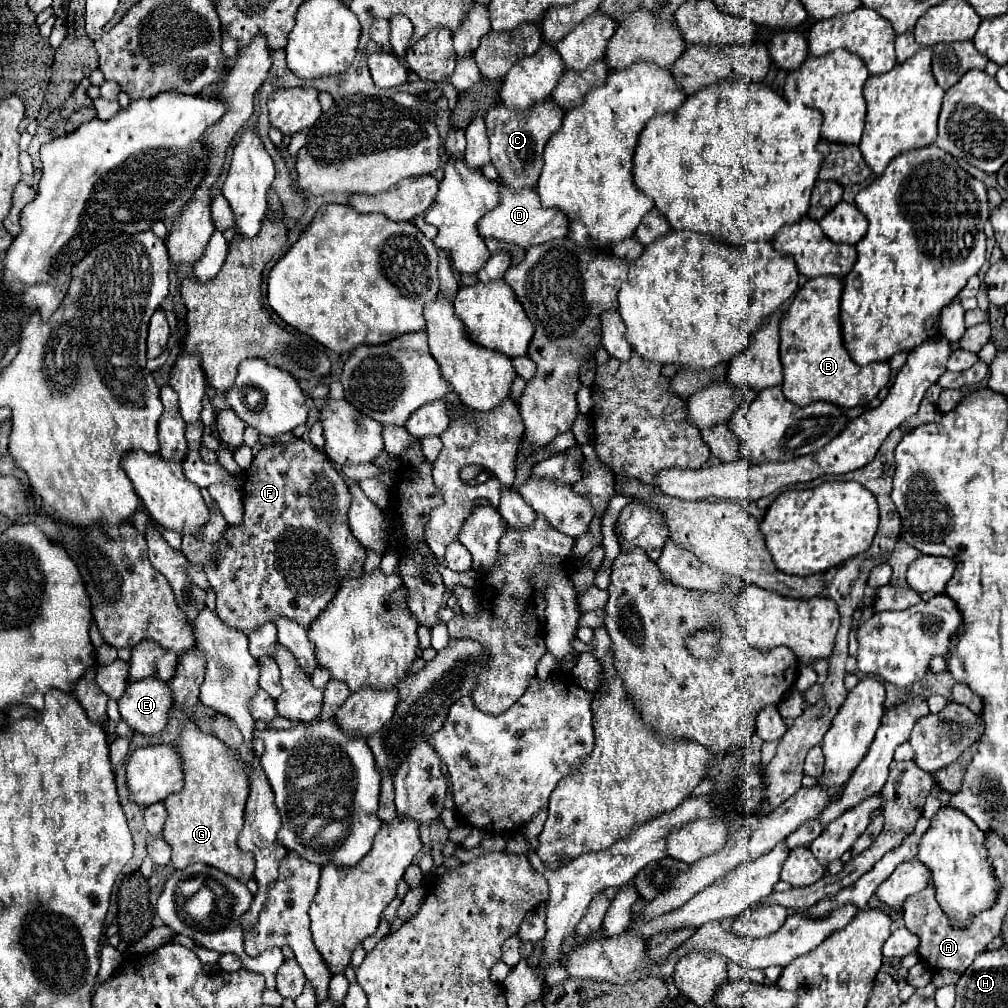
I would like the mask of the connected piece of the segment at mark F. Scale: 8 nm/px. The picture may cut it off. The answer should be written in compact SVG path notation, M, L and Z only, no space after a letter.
M296 439L292 443L274 443L274 445L266 445L260 449L260 453L254 457L248 473L244 475L244 491L242 491L242 503L244 503L244 521L236 527L230 527L224 531L224 537L220 539L220 545L216 545L216 561L212 561L212 565L208 565L208 569L204 569L214 593L216 593L216 613L220 615L222 621L226 621L232 627L238 627L244 633L254 631L258 625L266 623L266 621L276 621L278 617L288 617L292 621L298 621L300 625L308 627L322 611L324 607L330 603L330 599L334 597L334 593L340 587L340 581L344 577L360 577L364 561L366 561L366 549L352 537L352 531L348 529L348 507L350 507L350 491L344 483L344 479L338 475L338 471L334 469L334 465L326 459L326 455L316 449L312 443L306 443L304 439Z

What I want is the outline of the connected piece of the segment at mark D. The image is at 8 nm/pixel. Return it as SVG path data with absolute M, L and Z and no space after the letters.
M500 181L500 205L496 209L492 209L492 213L486 213L486 217L478 223L478 229L480 229L482 237L496 237L500 241L526 249L532 245L546 243L550 239L566 237L570 231L570 223L568 223L568 217L564 211L544 209L540 205L540 199L538 199L538 193L534 187L516 191Z

